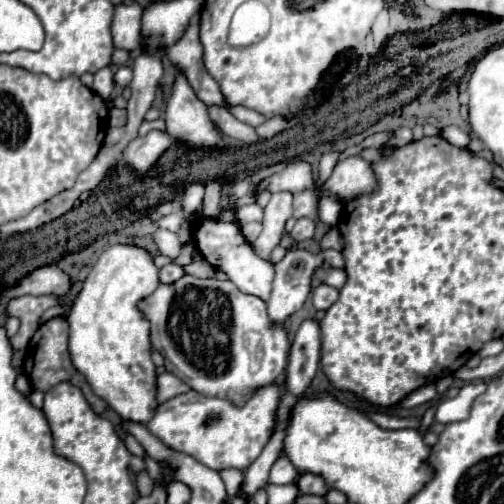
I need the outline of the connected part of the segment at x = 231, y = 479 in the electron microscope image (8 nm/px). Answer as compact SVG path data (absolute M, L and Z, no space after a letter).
M228 468L228 470L220 470L220 476L222 476L224 484L226 484L226 492L230 496L234 496L238 486L240 486L240 482L244 480L244 472L236 470L236 468Z

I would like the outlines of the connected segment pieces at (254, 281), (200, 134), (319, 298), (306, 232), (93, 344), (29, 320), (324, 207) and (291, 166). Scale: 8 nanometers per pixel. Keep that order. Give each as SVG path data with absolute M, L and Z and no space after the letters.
M202 218L192 226L192 240L194 240L196 248L200 250L200 254L204 256L204 260L208 264L212 264L214 268L222 270L228 276L228 280L236 284L236 288L240 292L252 294L264 302L270 298L274 266L268 260L262 260L252 250L252 246L248 244L248 240L242 234L238 222L220 222L214 218Z
M176 70L174 88L168 98L164 120L168 134L180 142L190 144L192 148L224 146L212 120L208 118L208 106L196 98L192 86L180 70Z
M320 284L318 288L314 288L312 304L314 304L316 310L328 310L336 300L338 300L338 290L336 288L324 286L324 284Z
M298 218L290 236L296 240L296 242L302 242L302 240L310 240L314 236L314 226L316 222L312 218Z
M114 244L106 248L96 264L92 266L82 292L78 294L72 312L68 316L70 322L70 356L72 364L80 374L84 374L86 382L92 390L112 406L112 410L126 422L146 424L156 412L156 366L150 358L150 326L144 318L144 312L138 308L138 302L148 298L160 284L158 268L148 250L134 244Z
M22 296L14 298L8 302L8 314L20 318L22 326L18 330L18 348L26 348L32 334L34 334L34 324L38 324L38 318L42 316L44 310L60 304L54 296Z
M322 196L318 200L318 218L324 224L338 224L340 210L342 210L342 204L334 202L334 198L330 198L330 196Z
M292 160L286 164L284 170L272 174L260 184L260 192L268 188L270 192L302 192L302 190L314 190L316 184L312 180L312 166L306 160Z

